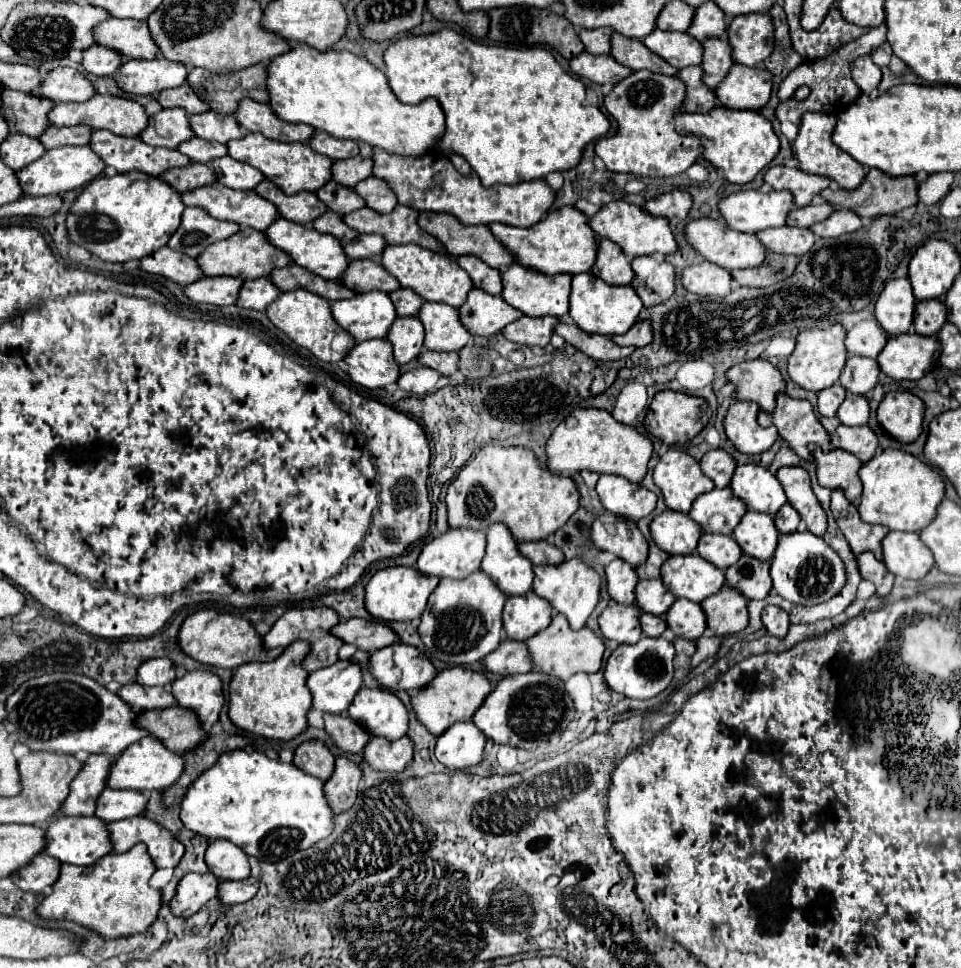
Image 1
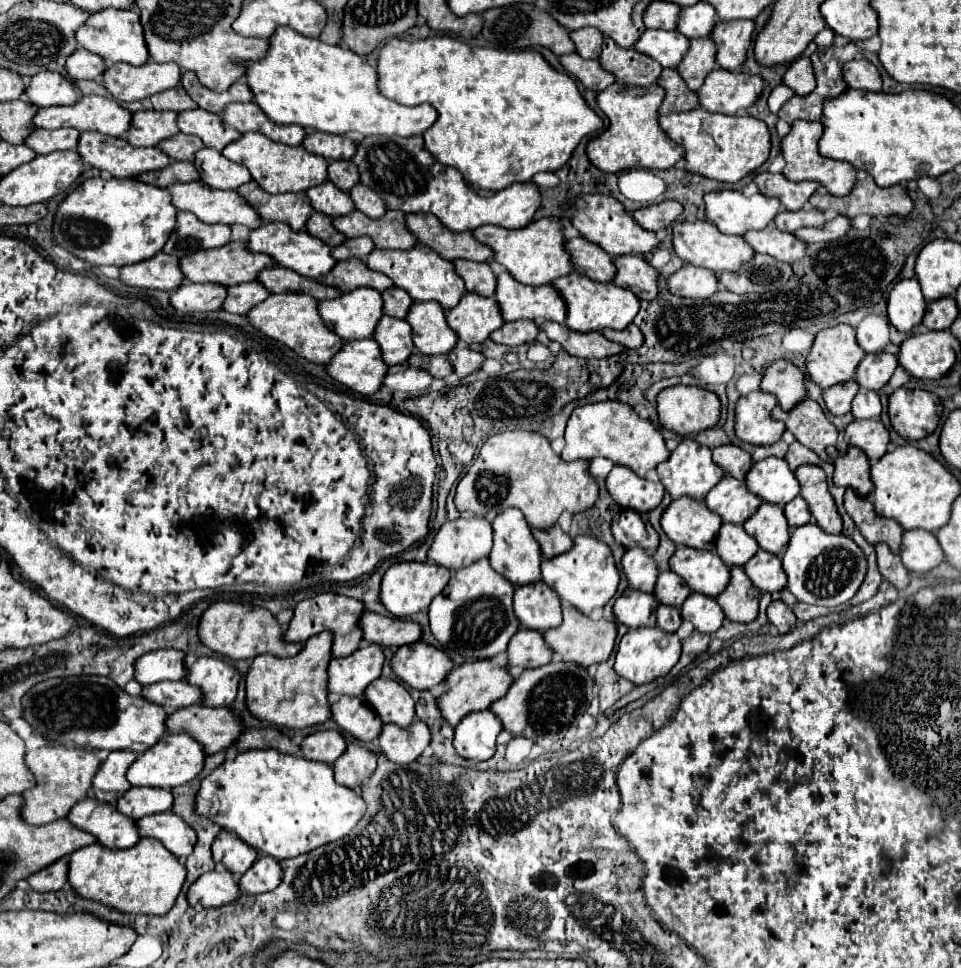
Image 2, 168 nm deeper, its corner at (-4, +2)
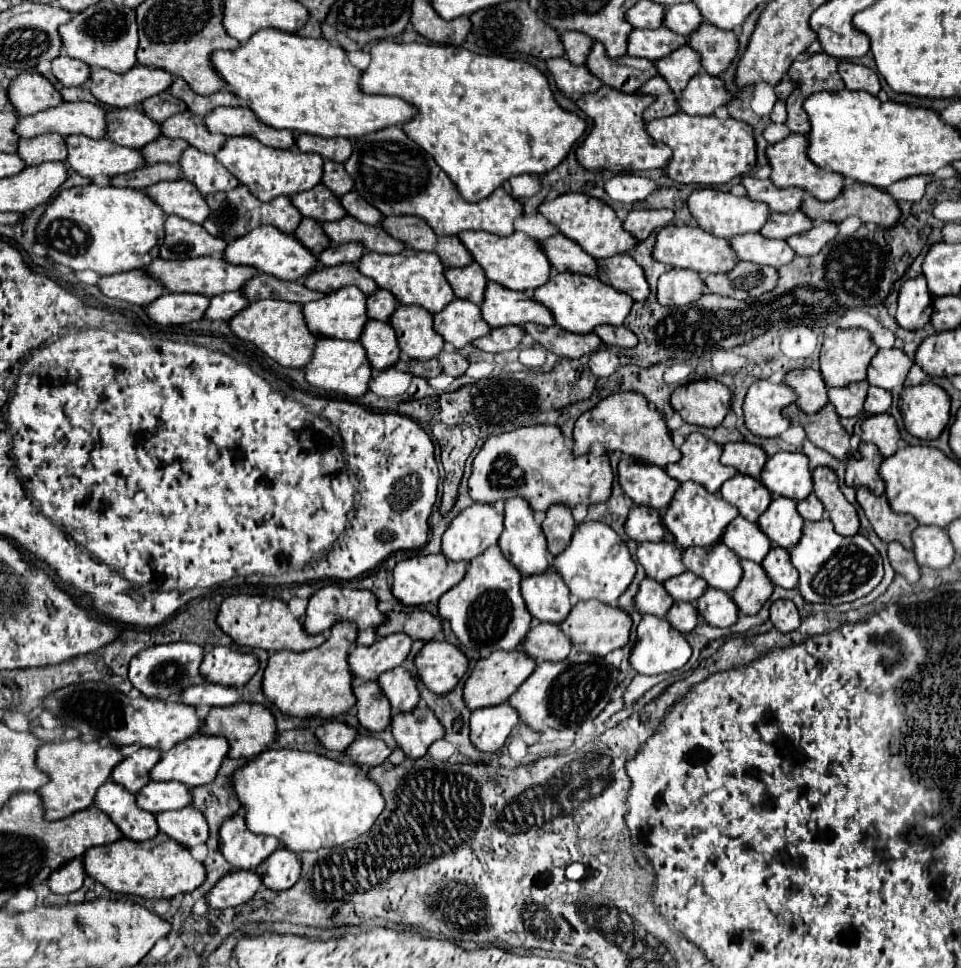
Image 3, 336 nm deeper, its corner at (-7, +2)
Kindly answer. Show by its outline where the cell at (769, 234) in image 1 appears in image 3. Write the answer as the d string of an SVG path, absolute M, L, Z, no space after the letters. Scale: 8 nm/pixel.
M760 232L742 234L730 240L730 248L740 260L754 262L758 266L780 268L794 258L794 250L784 240L768 240Z

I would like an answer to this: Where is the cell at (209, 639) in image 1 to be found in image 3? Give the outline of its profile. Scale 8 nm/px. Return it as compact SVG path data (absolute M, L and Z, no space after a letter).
M236 594L236 596L228 596L222 606L220 606L220 614L218 614L218 626L240 646L248 646L248 648L262 648L262 650L292 650L292 652L304 652L310 648L316 648L320 644L326 642L324 634L316 634L310 636L300 620L288 610L288 604L274 598L270 604L270 612L262 614L260 612L260 604L264 602L262 596L248 596L248 594Z

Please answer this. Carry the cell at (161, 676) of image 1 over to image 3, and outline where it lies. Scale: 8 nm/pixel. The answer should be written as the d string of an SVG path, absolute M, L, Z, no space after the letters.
M172 642L162 646L152 646L142 650L142 654L136 654L130 662L128 678L136 690L140 690L146 698L158 698L158 700L178 700L180 694L196 684L206 682L200 674L200 664L204 658L204 648L194 642Z

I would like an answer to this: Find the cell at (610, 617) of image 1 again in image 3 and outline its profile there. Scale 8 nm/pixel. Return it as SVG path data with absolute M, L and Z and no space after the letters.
M644 578L638 594L636 594L636 608L642 614L654 614L654 616L666 616L666 612L670 610L670 606L674 604L674 600L666 594L664 584L652 580L652 578Z

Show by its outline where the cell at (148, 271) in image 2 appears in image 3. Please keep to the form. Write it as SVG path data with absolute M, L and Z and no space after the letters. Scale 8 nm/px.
M142 270L102 276L98 280L98 288L108 298L124 300L124 302L136 304L136 306L146 306L164 294L162 284L148 278Z

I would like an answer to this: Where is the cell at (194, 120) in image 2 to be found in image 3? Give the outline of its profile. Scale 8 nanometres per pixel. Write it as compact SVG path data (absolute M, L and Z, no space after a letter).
M188 110L170 116L166 122L160 124L160 130L162 130L162 136L182 138L190 146L194 146L206 154L216 154L222 148L222 144L226 142L226 136L210 134L204 126L202 116L194 116Z

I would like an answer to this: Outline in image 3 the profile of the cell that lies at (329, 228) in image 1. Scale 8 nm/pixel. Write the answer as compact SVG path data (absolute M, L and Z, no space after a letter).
M302 218L300 226L294 230L294 236L298 238L298 242L302 242L302 246L312 250L314 256L318 256L322 250L330 246L328 236L322 232L320 224L312 218Z

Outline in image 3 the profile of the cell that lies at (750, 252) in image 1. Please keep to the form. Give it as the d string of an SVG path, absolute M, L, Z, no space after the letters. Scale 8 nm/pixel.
M670 224L658 232L656 244L652 250L652 258L662 264L670 264L674 268L694 270L698 274L718 274L718 272L726 274L736 264L736 256L734 256L734 250L730 250L728 240L706 234L698 226L674 226L674 224Z

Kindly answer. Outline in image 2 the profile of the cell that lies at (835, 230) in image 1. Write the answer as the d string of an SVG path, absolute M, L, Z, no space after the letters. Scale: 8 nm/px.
M837 214L833 220L825 222L819 228L799 228L795 232L795 236L801 238L803 242L807 242L807 244L813 244L813 242L831 242L835 238L841 238L849 230L851 230L851 220Z

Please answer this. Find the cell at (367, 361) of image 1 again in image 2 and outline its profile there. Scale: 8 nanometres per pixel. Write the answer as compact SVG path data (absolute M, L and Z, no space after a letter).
M373 338L345 342L327 364L327 372L337 382L363 396L371 396L381 388L387 370L389 366L383 362L379 344Z

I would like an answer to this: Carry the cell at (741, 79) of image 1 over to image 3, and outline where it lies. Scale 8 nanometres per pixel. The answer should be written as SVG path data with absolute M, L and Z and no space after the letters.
M698 72L678 96L678 106L690 116L710 116L716 108L724 106L730 94L722 88L722 80L706 72Z

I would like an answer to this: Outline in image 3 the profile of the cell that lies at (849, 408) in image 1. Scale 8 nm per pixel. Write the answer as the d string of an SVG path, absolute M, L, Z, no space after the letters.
M870 386L868 390L868 398L864 402L864 410L868 414L882 414L890 408L892 404L892 394L884 388L878 388L878 386Z

